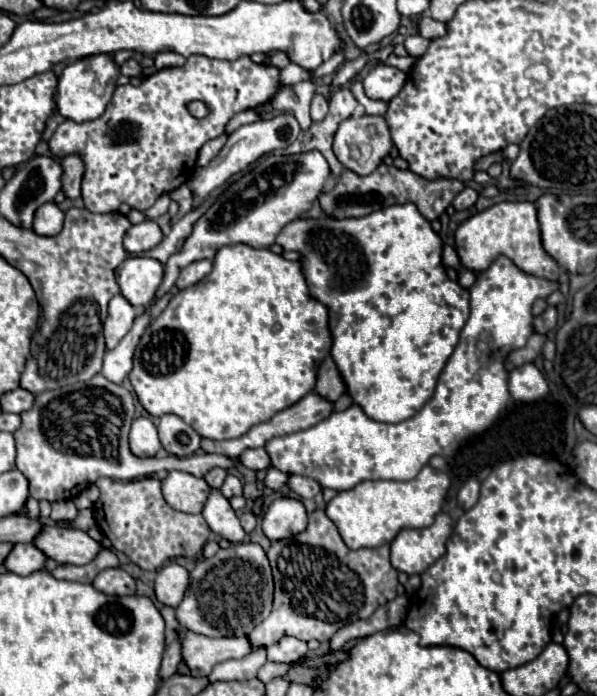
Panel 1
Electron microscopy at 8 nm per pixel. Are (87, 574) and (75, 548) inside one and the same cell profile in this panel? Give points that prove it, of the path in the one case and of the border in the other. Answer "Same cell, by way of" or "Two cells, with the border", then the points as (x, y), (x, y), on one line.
Two cells, with the border (54, 564), (83, 566), (84, 564), (88, 564), (88, 562), (94, 560), (94, 558), (97, 558), (102, 555)

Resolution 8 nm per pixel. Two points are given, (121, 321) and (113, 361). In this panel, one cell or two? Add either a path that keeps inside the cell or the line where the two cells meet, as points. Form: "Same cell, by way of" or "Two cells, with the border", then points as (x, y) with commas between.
Two cells, with the border (107, 350), (113, 350), (122, 341), (122, 338), (124, 338), (124, 336), (128, 334), (128, 332), (132, 329), (138, 310)

